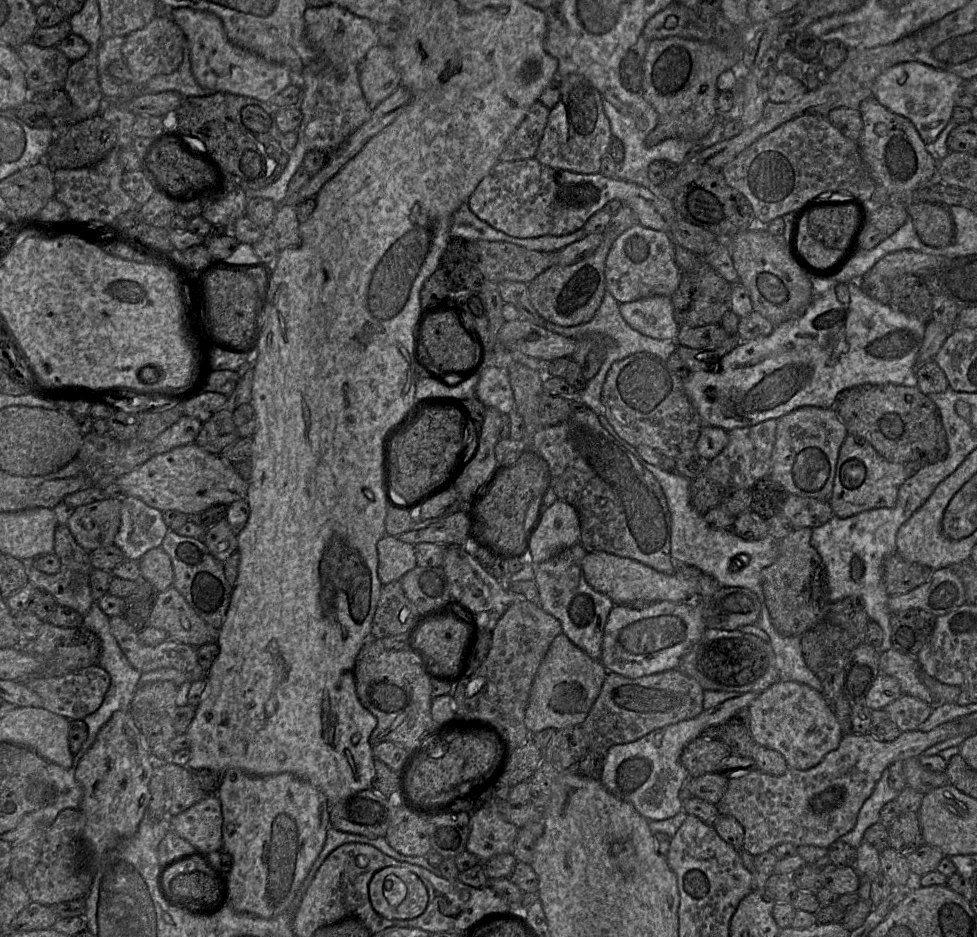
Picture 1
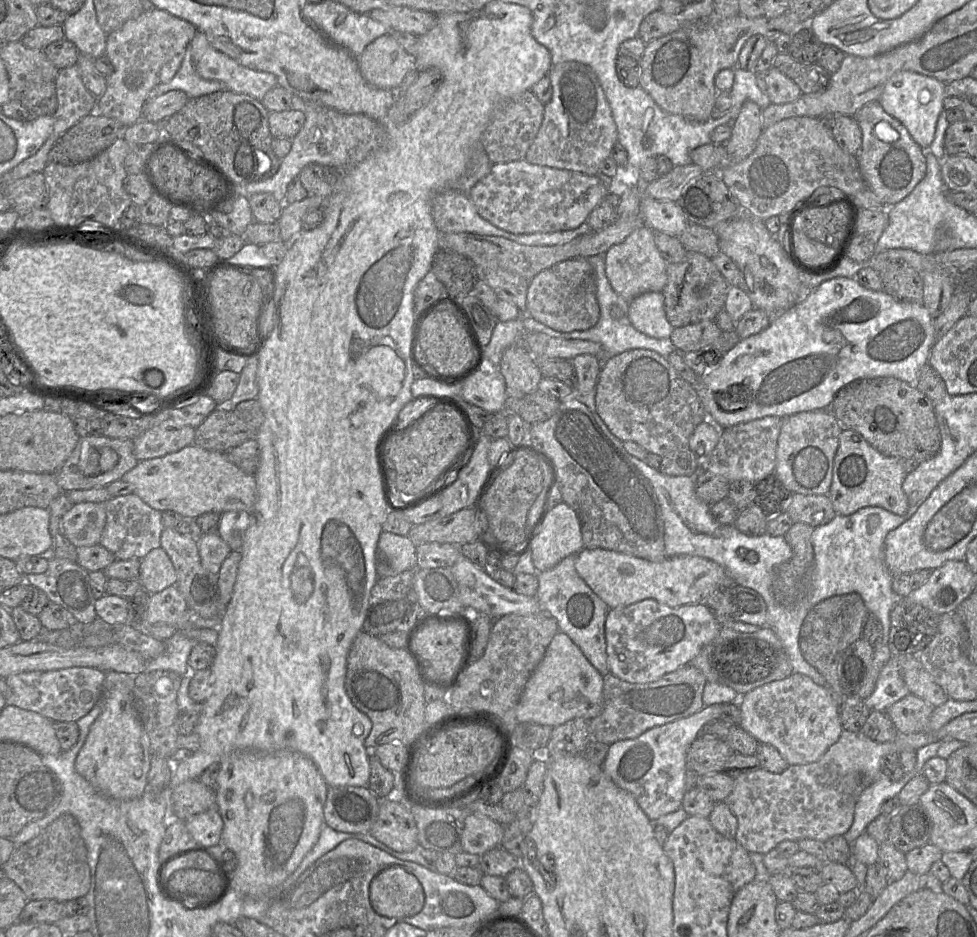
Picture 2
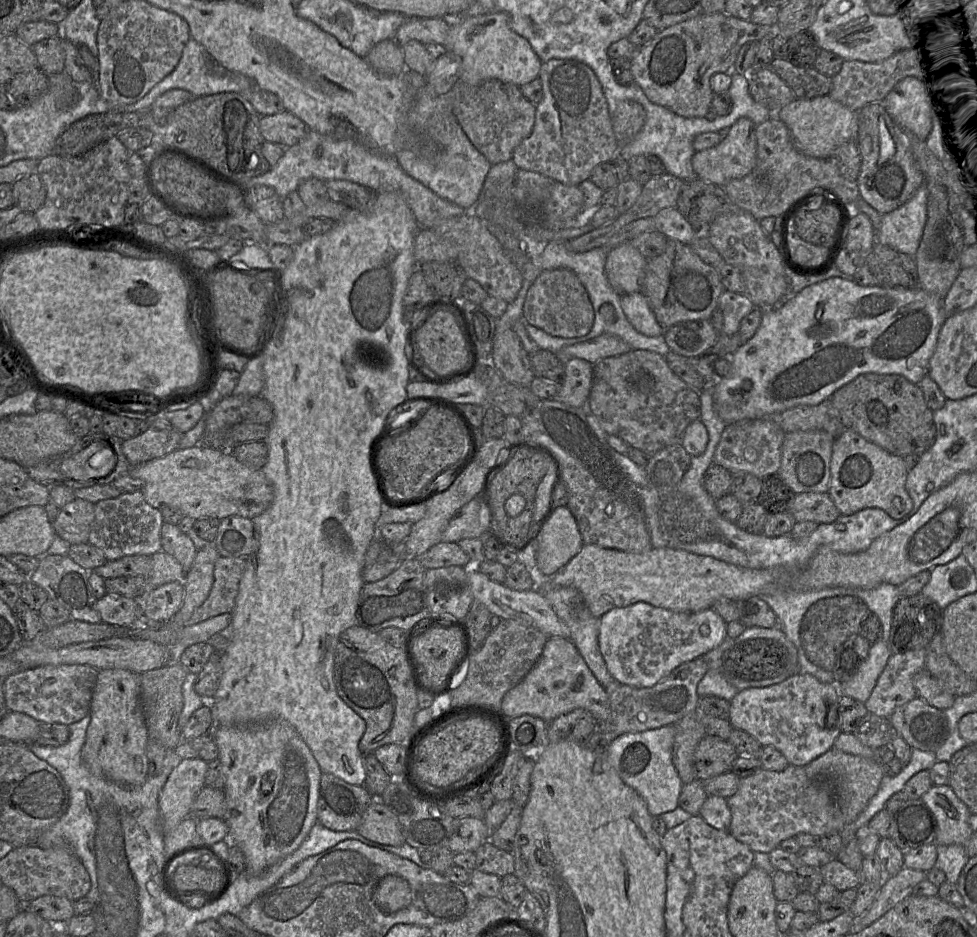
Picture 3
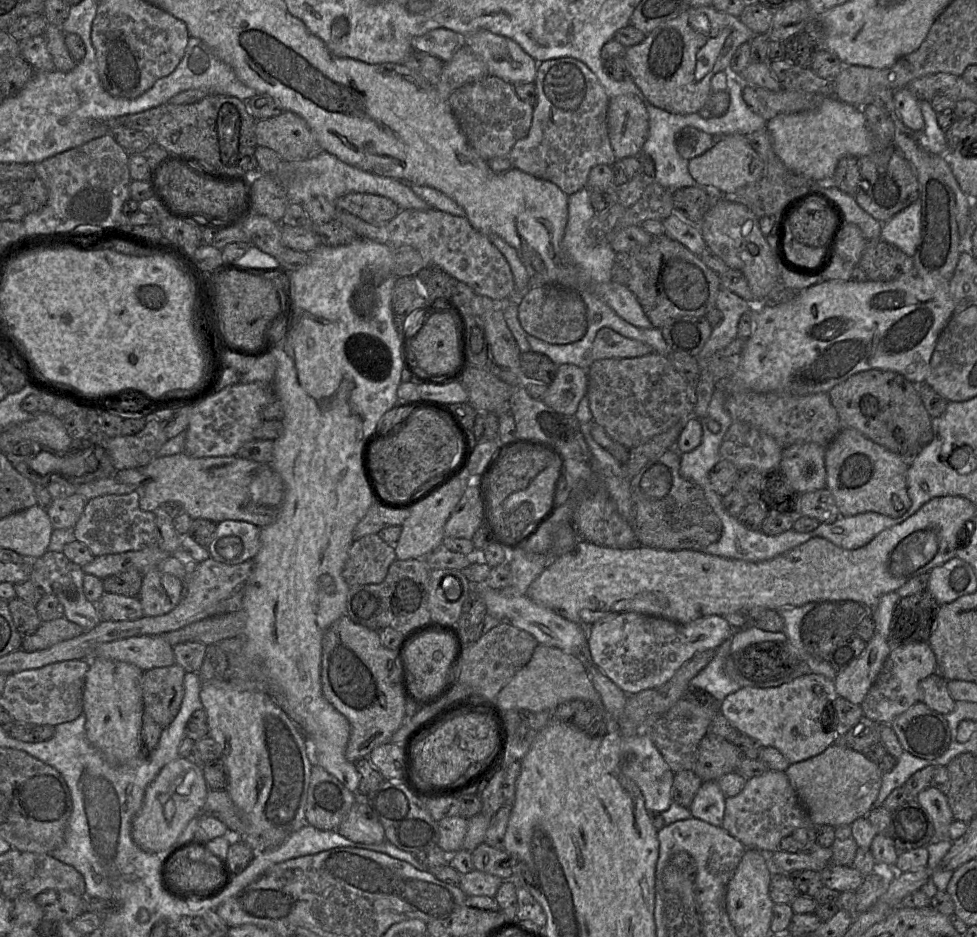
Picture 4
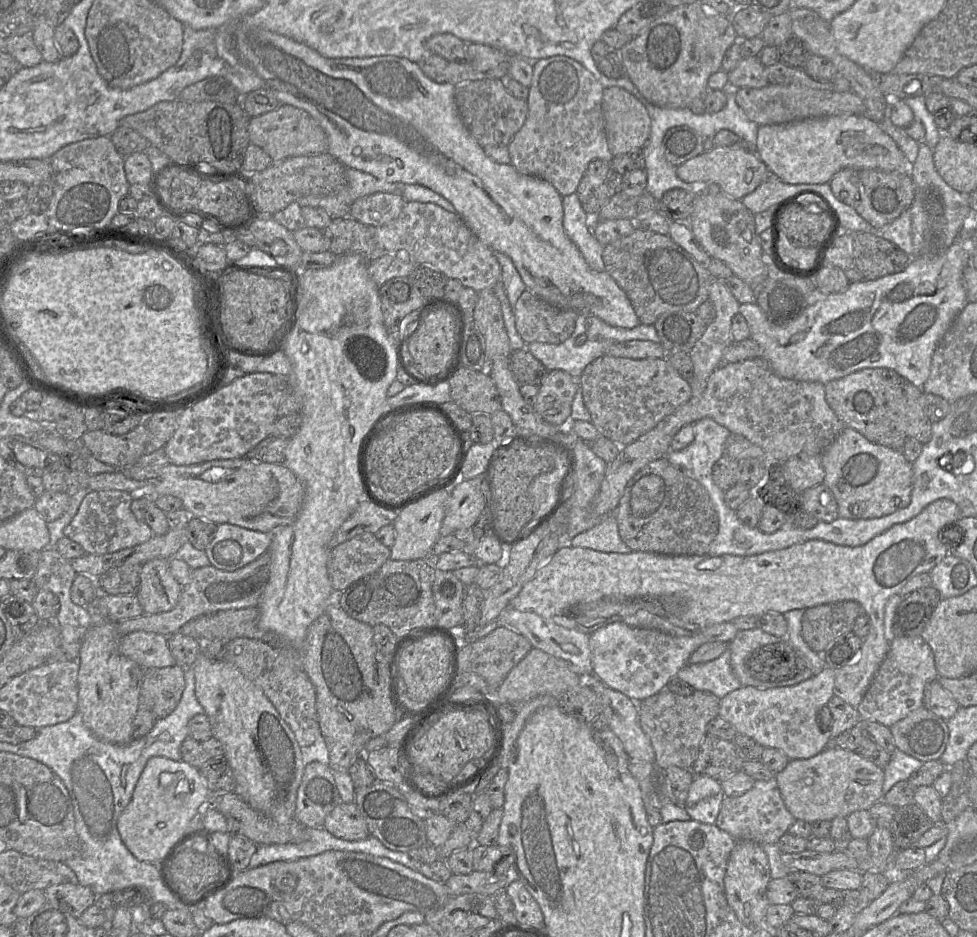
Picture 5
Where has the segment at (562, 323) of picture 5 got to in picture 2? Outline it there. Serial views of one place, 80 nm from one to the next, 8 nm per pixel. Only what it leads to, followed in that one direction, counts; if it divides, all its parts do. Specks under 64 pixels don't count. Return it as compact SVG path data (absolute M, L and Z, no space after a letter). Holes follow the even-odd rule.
M574 258L546 269L530 280L525 313L559 332L588 330L599 320L595 272L586 258Z

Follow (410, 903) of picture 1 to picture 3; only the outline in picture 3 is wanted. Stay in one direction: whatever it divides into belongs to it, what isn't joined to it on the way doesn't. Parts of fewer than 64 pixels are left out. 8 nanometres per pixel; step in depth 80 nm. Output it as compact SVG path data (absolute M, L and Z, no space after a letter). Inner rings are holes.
M387 875L376 887L373 900L384 913L391 914L406 908L412 900L408 882L396 875Z

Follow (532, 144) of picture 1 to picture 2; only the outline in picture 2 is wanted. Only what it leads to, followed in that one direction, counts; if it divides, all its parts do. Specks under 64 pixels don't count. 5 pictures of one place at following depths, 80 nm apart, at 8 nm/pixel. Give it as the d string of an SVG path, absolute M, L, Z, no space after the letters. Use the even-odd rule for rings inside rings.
M526 91L496 106L479 142L492 164L524 159L541 126L544 106L531 91Z

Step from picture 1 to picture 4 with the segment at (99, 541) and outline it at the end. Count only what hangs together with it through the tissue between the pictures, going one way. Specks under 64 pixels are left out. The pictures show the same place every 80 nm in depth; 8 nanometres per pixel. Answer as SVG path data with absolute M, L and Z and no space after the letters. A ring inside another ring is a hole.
M78 494L52 499L46 513L53 529L73 529L80 519L87 501L88 499Z

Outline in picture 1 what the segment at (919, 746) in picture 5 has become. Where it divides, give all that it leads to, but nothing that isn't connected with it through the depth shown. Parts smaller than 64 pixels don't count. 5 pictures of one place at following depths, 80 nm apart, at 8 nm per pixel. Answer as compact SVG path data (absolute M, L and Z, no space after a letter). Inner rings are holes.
M903 694L883 708L902 732L915 731L930 716L933 706Z

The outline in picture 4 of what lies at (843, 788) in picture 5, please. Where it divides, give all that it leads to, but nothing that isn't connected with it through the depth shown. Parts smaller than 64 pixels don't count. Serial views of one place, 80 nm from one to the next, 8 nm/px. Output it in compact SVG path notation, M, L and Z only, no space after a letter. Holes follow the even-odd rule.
M837 742L815 757L790 764L785 773L801 803L805 806L813 826L831 825L834 828L851 825L856 819L867 816L878 797L883 775L878 765L870 761L862 752Z

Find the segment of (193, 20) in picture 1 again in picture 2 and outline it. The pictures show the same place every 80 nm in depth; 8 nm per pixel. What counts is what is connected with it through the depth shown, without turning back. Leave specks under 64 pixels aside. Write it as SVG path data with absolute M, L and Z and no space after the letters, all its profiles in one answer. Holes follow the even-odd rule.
M196 31L190 45L196 72L204 79L223 82L227 90L261 100L278 84L274 74L247 68L215 49L200 31Z

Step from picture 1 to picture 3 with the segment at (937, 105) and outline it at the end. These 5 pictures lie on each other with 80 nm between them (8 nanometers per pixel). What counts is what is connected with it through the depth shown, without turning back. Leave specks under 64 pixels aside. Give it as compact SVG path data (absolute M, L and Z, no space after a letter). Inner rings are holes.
M905 78L886 95L882 105L900 127L925 141L931 131L934 107L931 85L914 78Z

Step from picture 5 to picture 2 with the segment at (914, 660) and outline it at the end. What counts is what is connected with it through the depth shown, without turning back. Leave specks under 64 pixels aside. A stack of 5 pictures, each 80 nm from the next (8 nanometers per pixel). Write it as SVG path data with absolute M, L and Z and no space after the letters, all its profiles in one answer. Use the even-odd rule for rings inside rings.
M891 657L880 672L873 693L864 700L870 711L887 709L909 694L897 657Z

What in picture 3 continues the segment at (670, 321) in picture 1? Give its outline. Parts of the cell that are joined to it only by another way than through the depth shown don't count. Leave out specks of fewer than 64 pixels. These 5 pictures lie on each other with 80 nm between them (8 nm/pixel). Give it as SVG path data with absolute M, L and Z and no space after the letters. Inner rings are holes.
M641 292L621 295L620 304L627 319L639 333L649 337L664 333L647 298Z

